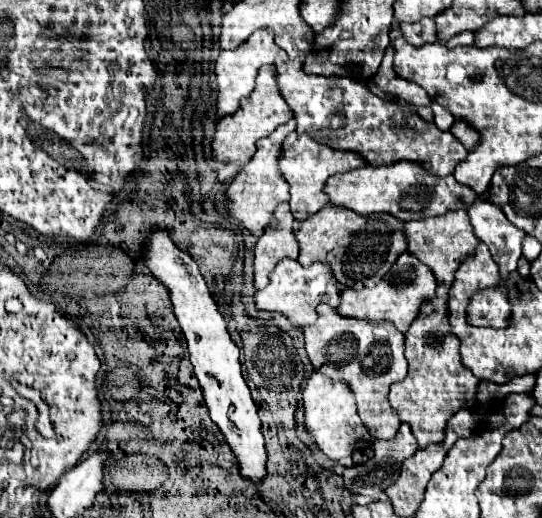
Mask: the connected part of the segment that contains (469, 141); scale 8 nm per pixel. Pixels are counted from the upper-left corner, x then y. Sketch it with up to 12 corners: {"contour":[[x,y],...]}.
{"contour":[[457,119],[451,133],[463,143],[467,151],[479,143],[479,131],[471,131]]}

